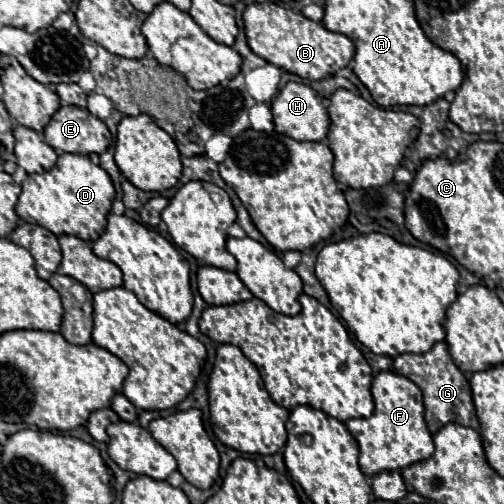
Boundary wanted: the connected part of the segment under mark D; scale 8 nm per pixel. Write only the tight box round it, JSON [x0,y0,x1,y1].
[16,154,114,242]

